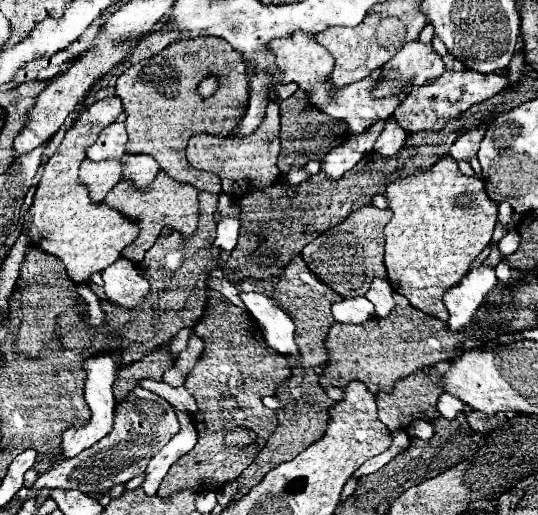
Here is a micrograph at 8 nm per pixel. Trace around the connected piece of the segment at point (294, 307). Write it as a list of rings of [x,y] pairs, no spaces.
[[[302,256],[292,258],[292,262],[288,262],[288,266],[282,270],[276,286],[276,290],[284,290],[288,294],[288,314],[292,316],[294,324],[296,324],[296,344],[298,344],[298,362],[304,370],[298,370],[298,366],[294,368],[294,378],[298,374],[310,374],[308,368],[320,368],[326,362],[326,346],[324,340],[328,336],[330,326],[336,322],[332,316],[332,302],[340,300],[340,294],[334,294],[334,290],[330,290],[330,286],[326,286],[322,280],[318,280],[306,266],[306,262],[302,260]]]

